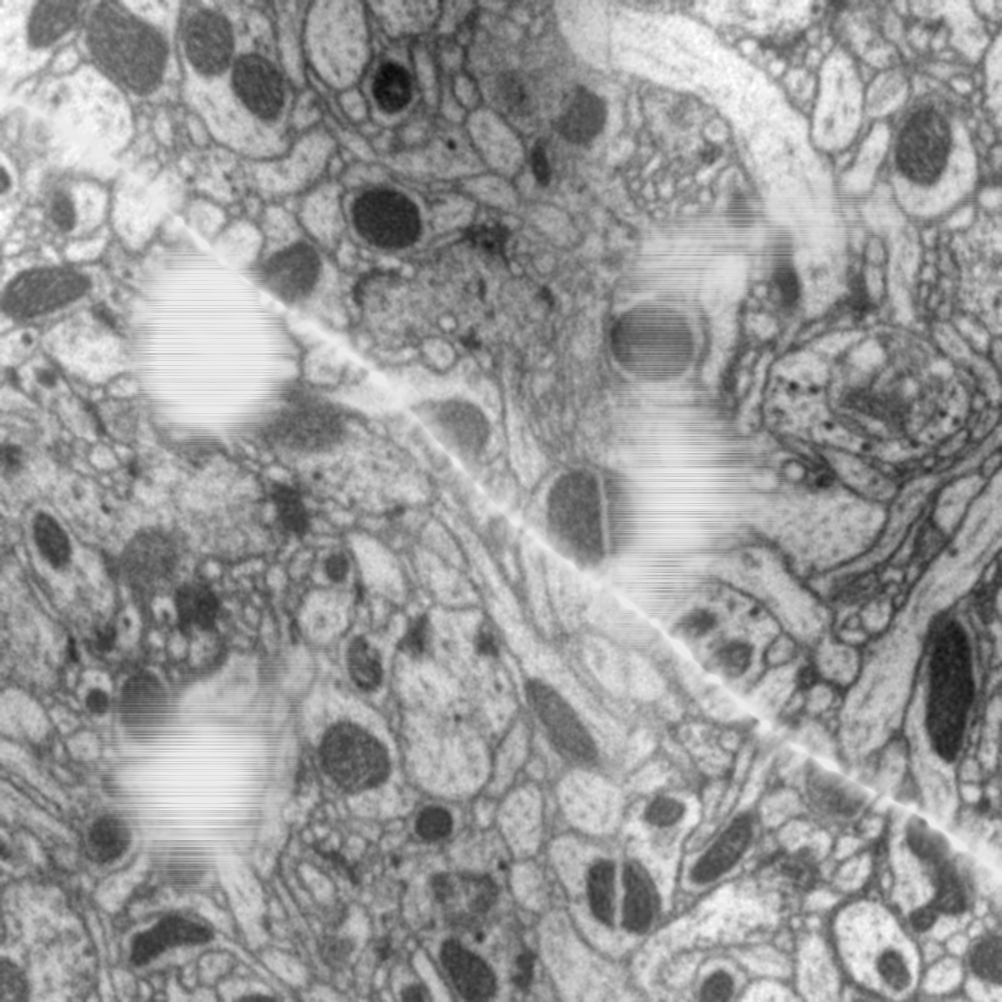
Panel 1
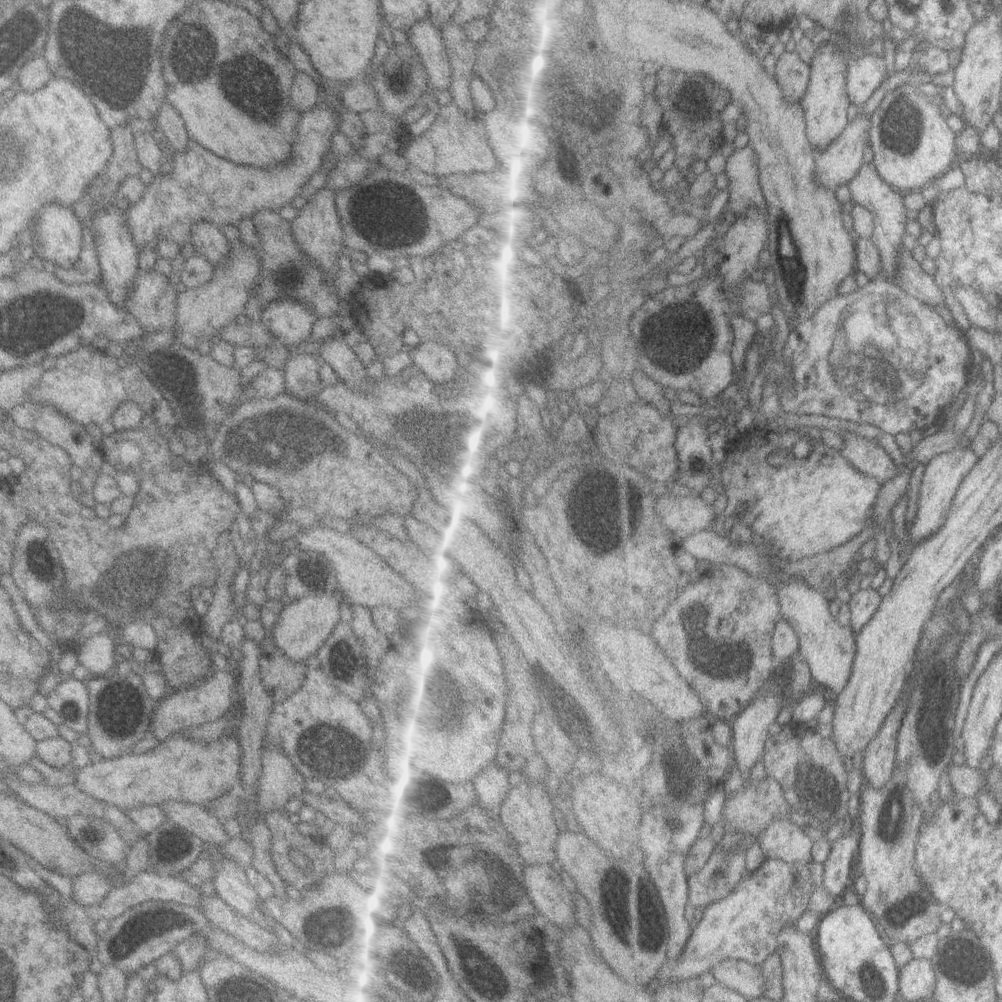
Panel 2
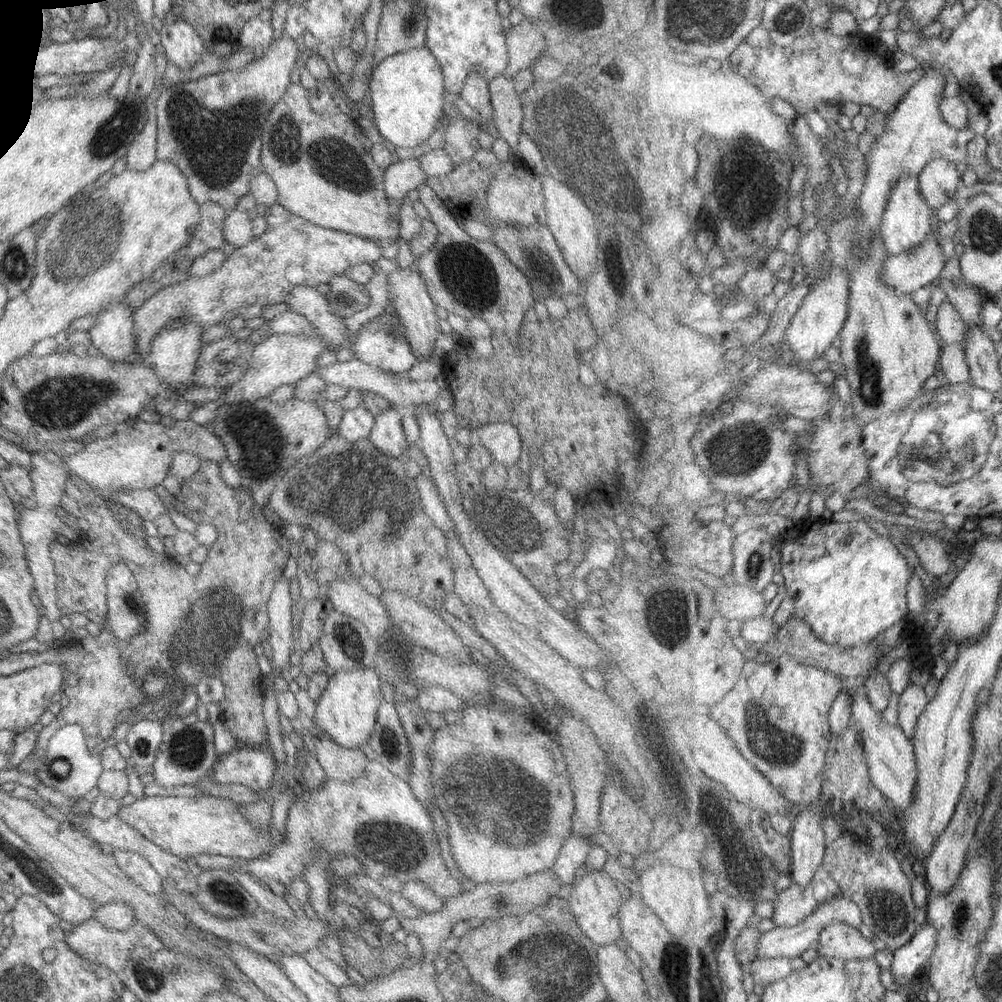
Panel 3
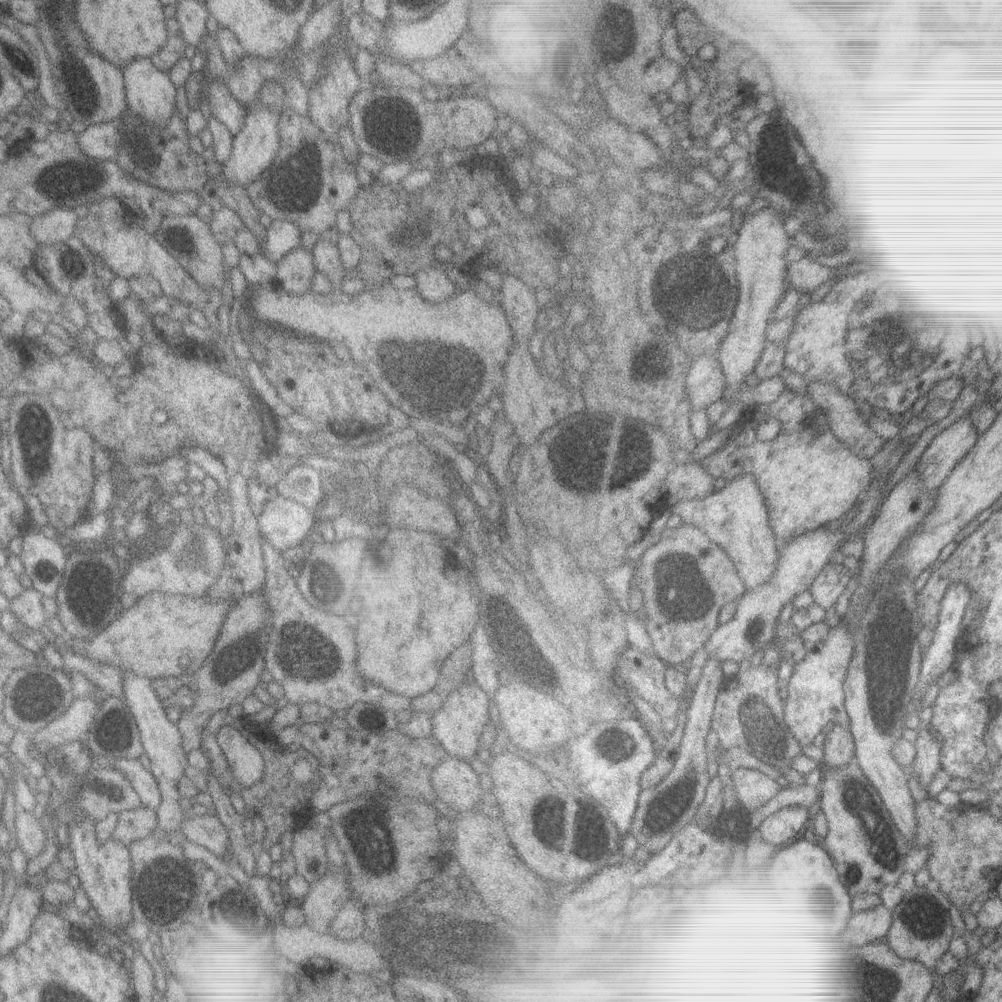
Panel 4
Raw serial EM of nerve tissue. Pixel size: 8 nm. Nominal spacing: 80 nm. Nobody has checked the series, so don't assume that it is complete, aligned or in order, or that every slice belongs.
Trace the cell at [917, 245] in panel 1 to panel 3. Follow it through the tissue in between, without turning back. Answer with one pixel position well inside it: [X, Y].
[966, 299]

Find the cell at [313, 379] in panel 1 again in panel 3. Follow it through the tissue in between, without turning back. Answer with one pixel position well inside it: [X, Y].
[385, 433]

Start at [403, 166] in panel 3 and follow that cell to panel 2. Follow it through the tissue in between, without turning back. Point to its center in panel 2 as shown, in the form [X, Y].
[202, 187]

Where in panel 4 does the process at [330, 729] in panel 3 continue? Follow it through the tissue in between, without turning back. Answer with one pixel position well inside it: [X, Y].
[284, 524]

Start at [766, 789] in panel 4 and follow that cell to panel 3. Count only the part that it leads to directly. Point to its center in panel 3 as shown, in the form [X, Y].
[841, 941]

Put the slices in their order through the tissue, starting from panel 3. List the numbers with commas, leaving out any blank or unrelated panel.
3, 2, 1, 4

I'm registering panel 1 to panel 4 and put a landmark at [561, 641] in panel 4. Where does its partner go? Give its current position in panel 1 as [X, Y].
[608, 721]

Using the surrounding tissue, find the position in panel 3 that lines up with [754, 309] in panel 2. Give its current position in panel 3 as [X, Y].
[823, 408]

